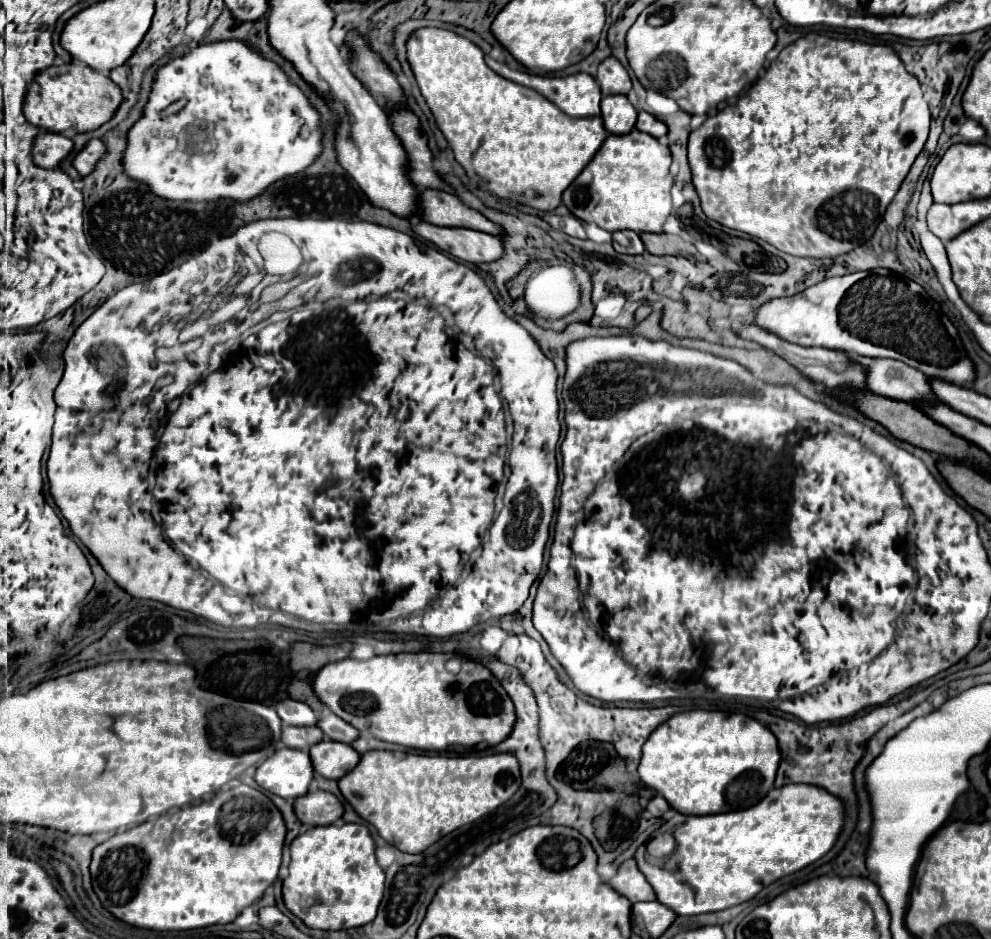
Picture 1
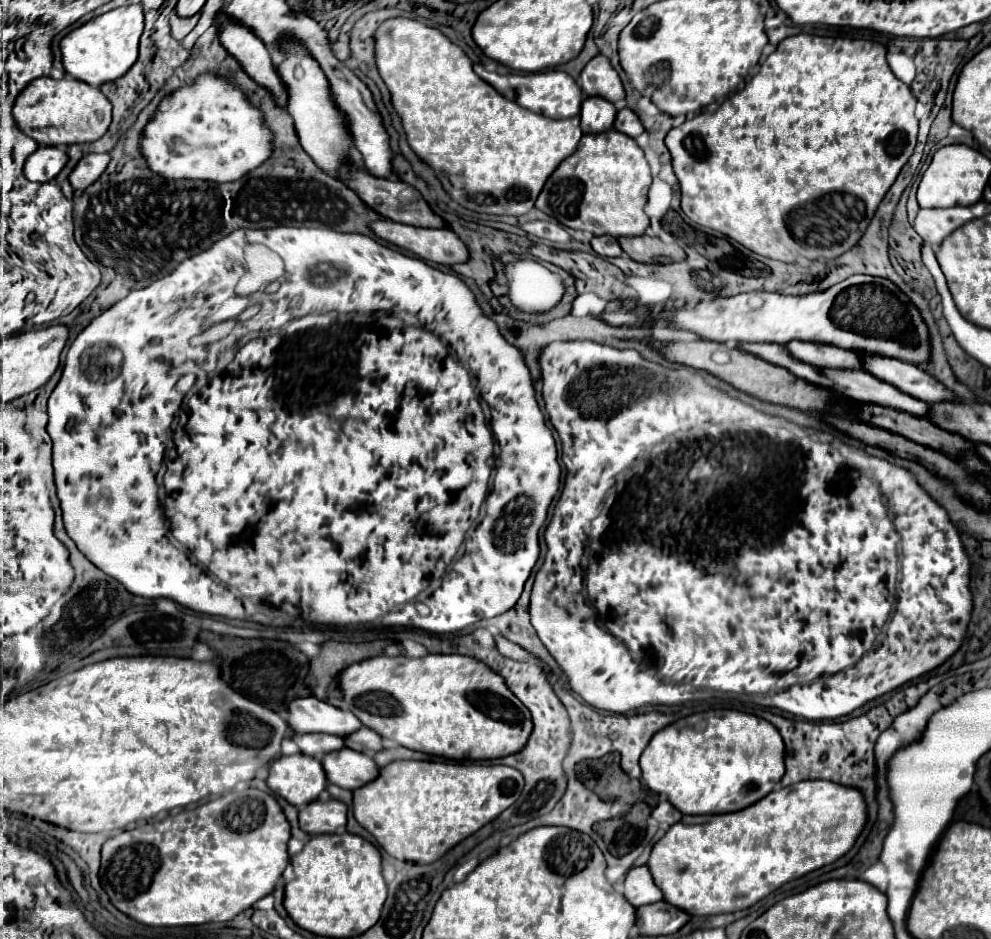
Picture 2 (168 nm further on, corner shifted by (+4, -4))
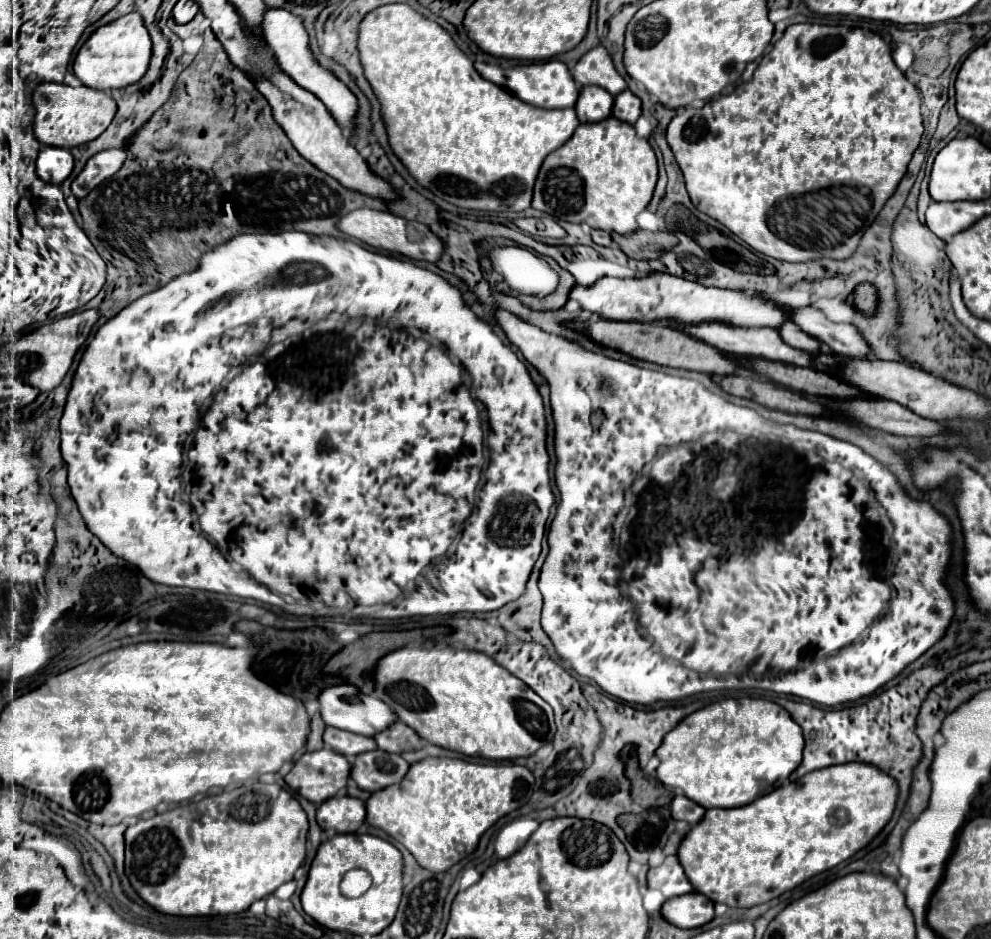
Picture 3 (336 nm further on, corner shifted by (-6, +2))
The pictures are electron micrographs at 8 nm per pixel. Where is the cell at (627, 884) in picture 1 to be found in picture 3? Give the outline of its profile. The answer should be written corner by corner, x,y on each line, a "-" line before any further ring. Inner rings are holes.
667,856
661,866
651,868
647,882
649,882
649,888
659,890
667,900
693,892
693,886
687,880
677,856

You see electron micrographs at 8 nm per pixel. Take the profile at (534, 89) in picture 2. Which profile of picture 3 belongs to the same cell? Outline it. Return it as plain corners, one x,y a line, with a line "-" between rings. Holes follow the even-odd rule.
547,60
547,62
531,62
531,64
519,64
519,66
511,66
511,68
501,68
495,64
485,64
485,62
475,62
475,70
487,78
489,82
497,84
499,88
509,90
513,96
517,96
519,100
531,104
531,106
539,106
539,108
573,108
575,100
577,100
577,86
573,82
571,72
567,70
567,66
559,60

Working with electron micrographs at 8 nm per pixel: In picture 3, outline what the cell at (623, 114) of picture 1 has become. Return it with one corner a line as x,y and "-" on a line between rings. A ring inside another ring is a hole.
583,86
575,102
579,122
599,122
611,116
613,96
599,86

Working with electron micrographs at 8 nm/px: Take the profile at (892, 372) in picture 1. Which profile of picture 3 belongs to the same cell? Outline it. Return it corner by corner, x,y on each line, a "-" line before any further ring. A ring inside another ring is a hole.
789,322
789,324
785,324
783,328
777,328
777,332
779,332
779,336
783,338
783,342
785,344
789,344
789,346
793,346
793,348
797,348
797,350
817,350
819,346
821,346
821,342
817,342
817,338
813,338
813,336
809,336
809,334
805,334
799,326
795,326
793,322

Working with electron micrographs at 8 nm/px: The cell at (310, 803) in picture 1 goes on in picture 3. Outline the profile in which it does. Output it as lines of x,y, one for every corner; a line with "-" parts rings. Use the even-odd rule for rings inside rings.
333,796
317,808
317,822
323,830
333,828
339,834
355,832
365,822
365,802
351,796

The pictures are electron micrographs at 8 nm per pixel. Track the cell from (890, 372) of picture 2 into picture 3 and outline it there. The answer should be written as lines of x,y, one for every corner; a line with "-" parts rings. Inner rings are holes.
781,304
781,310
789,310
789,320
795,322
803,332
817,338
819,342
827,344
827,348
835,354
845,354
851,358
867,358
869,346
861,338
855,326
851,324
837,324
825,318
819,308
801,306
793,308
789,304

